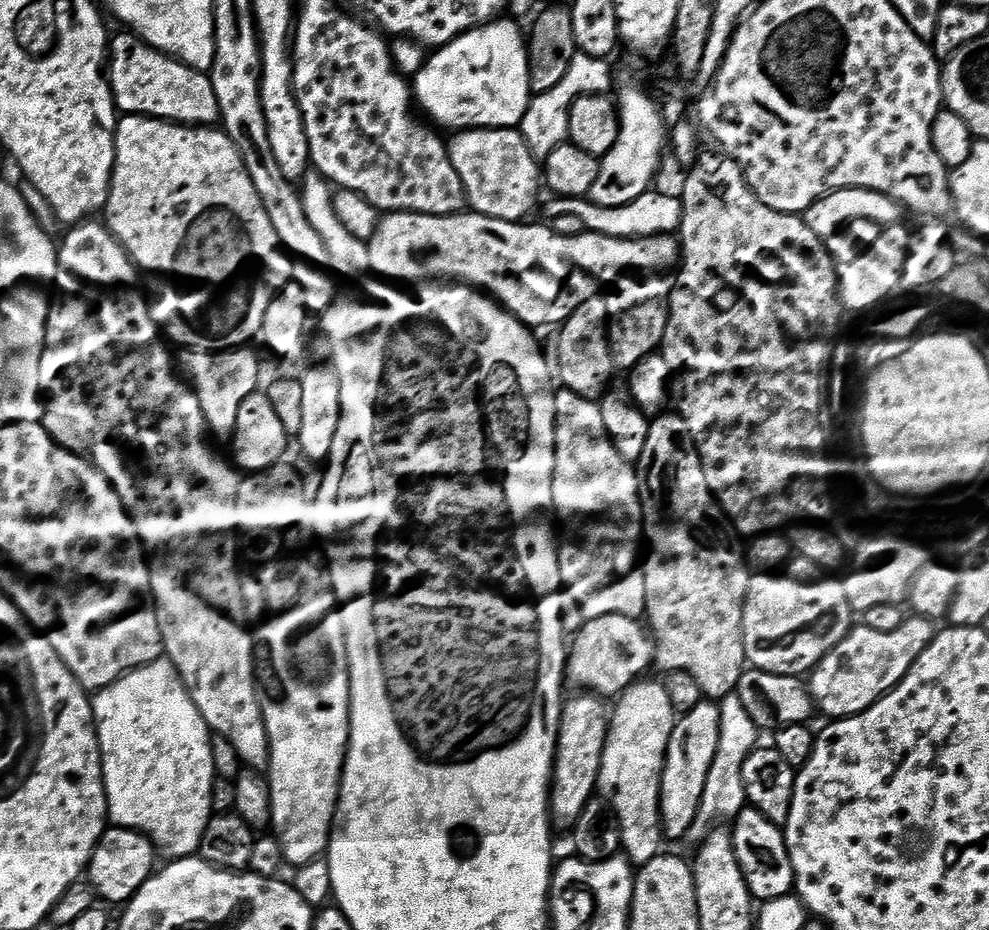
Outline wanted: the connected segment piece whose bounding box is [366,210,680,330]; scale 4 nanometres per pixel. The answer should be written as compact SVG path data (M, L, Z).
M471 210L455 212L452 216L435 216L434 214L422 214L421 212L389 212L381 215L378 226L374 230L374 234L371 239L366 242L370 261L369 271L381 279L400 284L407 284L406 282L418 284L433 280L456 281L467 284L487 293L487 295L491 296L496 303L501 304L511 316L517 316L520 321L528 325L529 329L537 330L536 328L544 328L547 324L553 324L553 326L563 324L565 320L570 318L570 314L574 314L574 310L578 310L578 306L582 302L586 302L590 298L601 295L602 289L600 289L600 284L605 284L605 286L611 285L629 270L635 270L640 274L668 274L671 273L680 262L680 241L675 235L667 236L666 234L658 234L657 236L651 236L650 238L627 240L626 238L612 238L610 236L603 236L597 232L585 230L578 233L577 236L563 236L562 234L556 233L547 223L532 223L533 222L499 220L498 218L483 216L482 214L478 214Z

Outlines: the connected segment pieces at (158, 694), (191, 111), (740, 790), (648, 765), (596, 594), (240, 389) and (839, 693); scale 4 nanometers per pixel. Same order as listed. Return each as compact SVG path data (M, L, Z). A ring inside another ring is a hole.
M166 658L135 668L91 697L100 743L108 819L117 828L129 828L148 836L161 857L182 860L200 851L202 834L214 815L212 787L217 780L210 755L213 733L190 698L176 667Z
M124 34L128 36L113 35L110 40L110 63L106 68L106 75L108 83L112 86L112 98L116 101L117 109L121 113L131 114L134 116L150 116L158 120L166 120L175 122L177 124L187 124L189 126L212 126L220 119L220 111L218 110L218 97L214 94L214 86L212 85L212 78L209 73L199 72L194 70L189 64L183 64L181 60L177 60L175 56L168 56L164 52L159 52L157 48L152 48L150 45L144 43L139 36L135 34Z
M733 695L727 696L720 703L718 749L706 776L702 802L695 816L694 826L689 832L689 839L703 841L712 827L724 818L734 818L747 805L745 784L742 782L742 766L752 749L759 743L759 729L742 707L741 700Z
M648 679L631 684L615 701L616 709L613 707L610 712L608 741L596 783L599 795L620 824L623 855L636 866L661 855L663 848L660 847L666 844L660 824L660 783L670 734L678 719L667 687Z
M561 387L556 392L554 402L556 411L556 449L554 450L554 482L552 483L552 507L555 515L564 519L568 527L568 541L559 545L560 554L560 583L565 589L572 588L571 599L580 605L585 617L589 620L602 618L606 614L618 614L631 620L640 620L644 616L644 603L646 602L646 582L643 575L638 571L638 561L642 556L642 525L644 515L640 509L640 477L637 469L614 446L612 439L606 434L606 426L602 422L602 410L595 400L587 400L578 394L574 394L568 388Z
M251 347L229 348L227 352L199 352L196 348L181 351L178 368L192 385L202 412L206 414L208 431L217 441L231 441L238 426L238 409L260 385L260 360L251 352Z
M915 614L904 619L902 626L898 626L898 630L890 630L890 634L882 634L878 630L870 630L863 626L853 627L848 636L842 638L842 642L838 642L838 646L834 646L834 650L830 650L830 654L826 654L826 658L822 658L820 665L812 669L807 677L806 683L812 694L815 711L819 715L821 712L822 715L828 716L824 718L832 720L845 720L848 716L862 714L870 706L877 704L895 684L902 682L910 666L918 662L922 650L930 646L933 635L933 621L923 620Z

